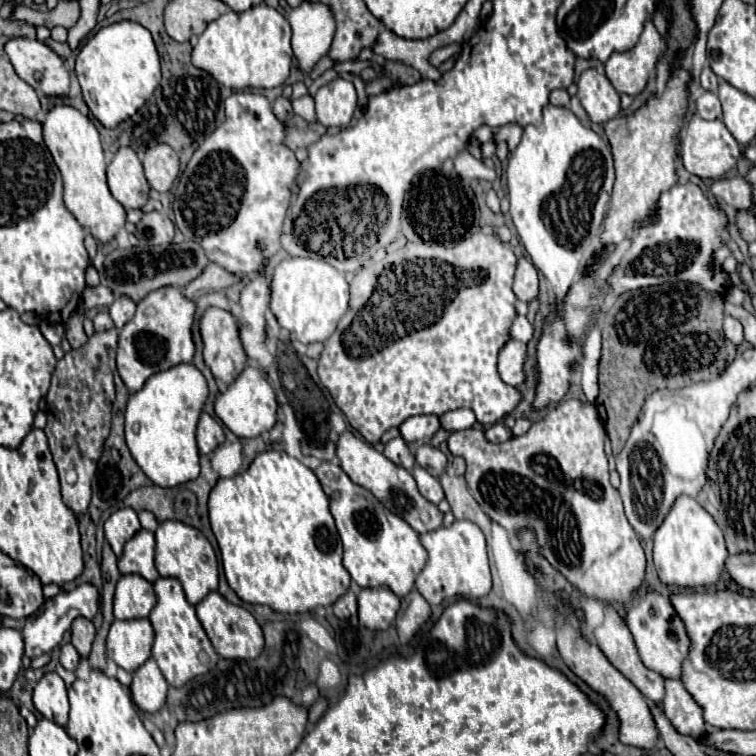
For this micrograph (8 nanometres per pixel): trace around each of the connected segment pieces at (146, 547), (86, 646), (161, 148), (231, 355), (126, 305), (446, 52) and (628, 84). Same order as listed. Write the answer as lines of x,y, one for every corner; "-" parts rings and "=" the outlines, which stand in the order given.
139,530
125,544
125,550
119,556
119,560
117,560
119,572
123,576
125,574
139,574
147,582
155,582
157,576
159,576
159,572
155,570
153,556
155,556
155,536
153,536
153,532
=
77,618
71,626
71,644
77,648
81,660
89,656
93,640
95,640
95,626
91,624
91,620
=
157,144
145,152
143,169
153,190
167,192
179,176
179,156
171,146
=
207,308
199,320
203,340
203,360
213,376
231,384
243,370
247,356
239,342
237,322
231,312
221,308
=
115,298
115,302
109,306
109,314
117,328
123,328
123,324
133,318
135,306
137,304
131,302
131,298
=
457,44
457,46
445,46
445,48
439,48
439,50
435,50
435,52
431,54
429,62
431,62
435,68
439,68
451,54
455,54
455,52
459,52
459,50
461,50
459,44
=
647,22
639,42
629,52
615,52
605,62
609,82
619,94
639,96
649,82
649,74
655,70
663,54
663,40
653,22

